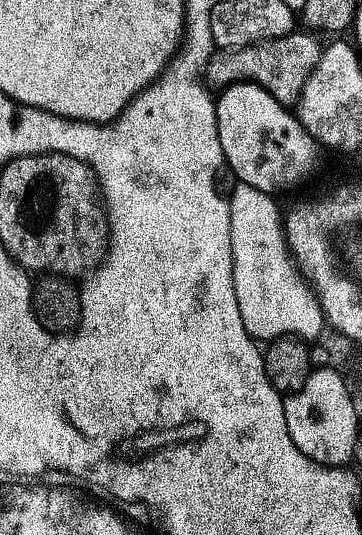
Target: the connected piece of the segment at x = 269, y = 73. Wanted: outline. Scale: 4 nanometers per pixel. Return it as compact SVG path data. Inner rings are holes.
M302 32L303 34L290 33L284 38L278 38L272 44L261 44L261 54L257 54L257 44L250 44L246 46L249 54L244 54L241 49L237 53L241 56L239 58L235 55L237 62L234 62L230 57L224 63L225 70L233 77L233 80L241 78L241 71L249 70L249 74L253 74L250 82L260 85L263 82L269 82L269 86L273 86L273 91L269 94L275 96L275 100L279 100L285 106L290 108L296 107L297 103L301 101L301 93L307 84L307 80L311 76L313 69L319 64L321 59L321 51L323 49L322 43L317 43L312 33ZM257 74L261 74L257 82Z

